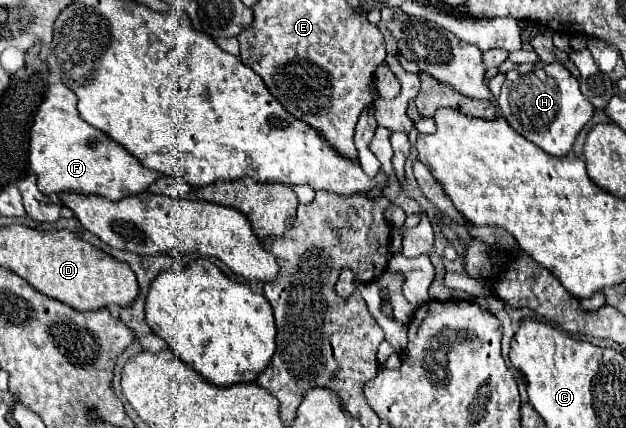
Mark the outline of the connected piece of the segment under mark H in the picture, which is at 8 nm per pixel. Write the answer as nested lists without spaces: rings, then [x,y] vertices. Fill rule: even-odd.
[[[559,62],[521,64],[505,72],[505,82],[497,98],[501,116],[529,142],[551,156],[567,156],[581,128],[591,120],[595,108],[581,94],[579,80]]]

